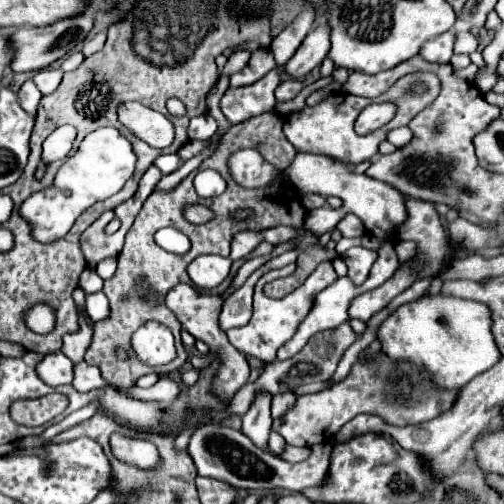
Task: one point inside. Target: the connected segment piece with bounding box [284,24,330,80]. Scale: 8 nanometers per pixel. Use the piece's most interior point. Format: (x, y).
(315, 47)

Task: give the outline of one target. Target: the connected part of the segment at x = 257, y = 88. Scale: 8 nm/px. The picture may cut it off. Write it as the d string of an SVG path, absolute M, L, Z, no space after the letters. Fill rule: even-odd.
M270 70L262 80L244 86L230 88L220 100L220 110L230 124L240 124L252 116L272 112L276 98L274 90L280 84L280 72Z

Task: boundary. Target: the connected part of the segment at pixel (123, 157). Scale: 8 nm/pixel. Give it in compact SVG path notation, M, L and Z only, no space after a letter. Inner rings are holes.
M118 128L94 130L82 140L74 156L68 156L64 160L54 180L54 186L30 196L22 204L20 214L32 224L32 236L38 242L54 242L64 237L70 226L74 224L74 220L86 208L122 190L122 186L134 174L134 170L136 170L136 154L130 140L122 136ZM62 190L70 190L70 194L62 194Z

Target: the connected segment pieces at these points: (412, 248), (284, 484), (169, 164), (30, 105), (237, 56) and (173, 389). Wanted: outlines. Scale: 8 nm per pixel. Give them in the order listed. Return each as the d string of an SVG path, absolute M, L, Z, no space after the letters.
M398 242L396 244L396 252L398 252L400 262L408 262L416 252L416 244L414 242Z
M206 424L192 434L188 452L194 458L200 476L210 476L210 478L228 482L230 486L252 490L258 494L262 494L266 490L278 490L278 488L300 492L308 486L318 486L324 482L324 478L328 474L328 466L330 466L332 444L330 442L318 444L312 448L310 458L306 458L304 462L298 462L298 464L290 464L270 452L258 450L258 446L254 446L250 442L250 438L246 438L240 430L234 430L224 424L222 426Z
M162 154L154 166L158 166L162 170L162 174L172 174L176 168L180 166L178 154Z
M26 80L24 86L22 86L20 92L18 92L18 102L20 102L20 106L22 106L26 112L30 112L30 116L36 116L36 108L38 108L38 104L40 104L40 98L42 98L42 94L40 94L40 90L36 88L36 84L34 84L32 80Z
M236 50L236 52L232 52L232 56L228 58L226 66L222 68L222 74L230 76L230 74L234 74L234 72L240 72L240 70L248 64L248 60L250 60L250 54L248 54L246 50Z
M168 376L166 378L160 378L154 386L142 390L138 386L132 386L130 390L126 388L118 388L118 386L112 386L114 390L118 390L120 394L126 394L126 396L132 396L132 398L138 398L138 400L152 400L152 402L162 402L162 404L170 404L172 400L178 398L180 394L180 386L178 382L170 380Z

